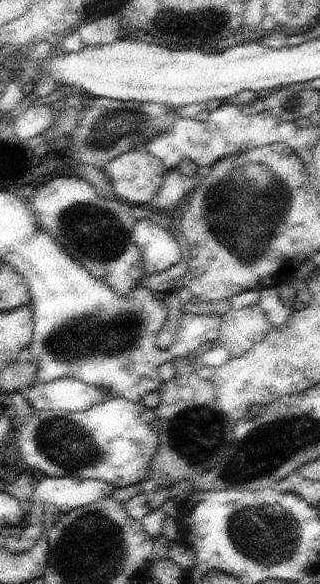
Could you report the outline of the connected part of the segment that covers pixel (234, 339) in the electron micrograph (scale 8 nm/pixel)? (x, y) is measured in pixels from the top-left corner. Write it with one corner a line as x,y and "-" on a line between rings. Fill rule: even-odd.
258,303
241,309
231,309
222,315
217,343
223,345
231,354
231,357
241,357
247,351
251,351
255,343
263,341
271,329
273,329
273,325
265,310

